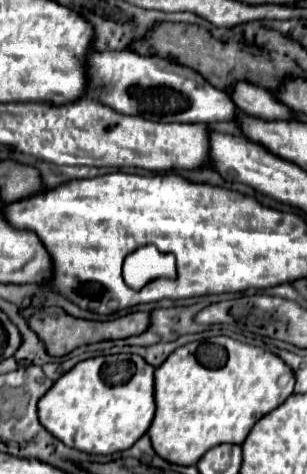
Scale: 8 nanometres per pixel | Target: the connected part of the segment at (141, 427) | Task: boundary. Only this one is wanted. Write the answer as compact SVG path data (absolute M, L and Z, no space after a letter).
M132 353L80 361L38 403L40 423L54 437L92 455L112 455L130 449L150 429L154 413L154 367Z

